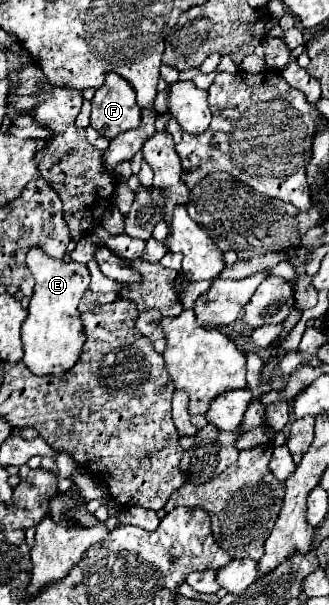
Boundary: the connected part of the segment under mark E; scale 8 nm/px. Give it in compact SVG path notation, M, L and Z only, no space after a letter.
M41 248L29 250L27 266L33 272L37 284L29 304L29 316L21 330L21 342L25 350L23 362L37 376L61 376L73 368L85 344L85 330L77 304L89 288L89 270L85 264L63 264L61 260L49 258Z

